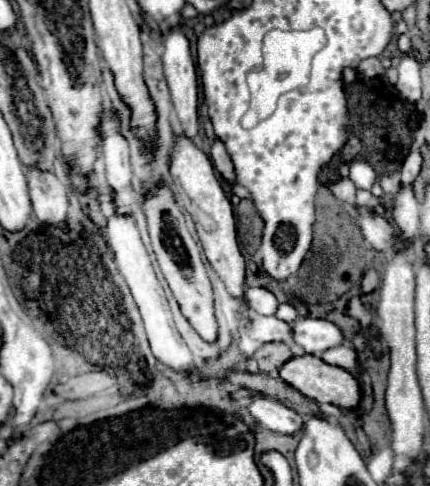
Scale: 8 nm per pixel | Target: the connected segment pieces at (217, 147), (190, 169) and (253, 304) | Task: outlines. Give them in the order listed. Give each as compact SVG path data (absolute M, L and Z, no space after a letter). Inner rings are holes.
M213 139L211 141L211 157L213 157L213 163L215 163L215 169L227 179L227 181L235 181L235 171L233 171L233 163L231 163L231 157L227 155L227 149L223 145L221 139Z
M175 135L173 147L171 147L169 175L173 181L173 189L177 191L179 205L193 217L205 257L209 259L209 263L217 271L217 275L223 279L227 291L233 297L243 299L245 287L241 287L241 285L245 279L245 261L243 261L243 255L241 255L239 243L237 243L233 207L231 207L229 199L225 197L219 179L215 177L215 169L213 169L209 157L195 145L193 139L189 139L185 135Z
M249 287L245 291L245 301L243 305L247 309L253 309L261 315L273 315L275 309L277 309L277 299L273 297L273 293L269 293L267 289L261 289L261 287Z

